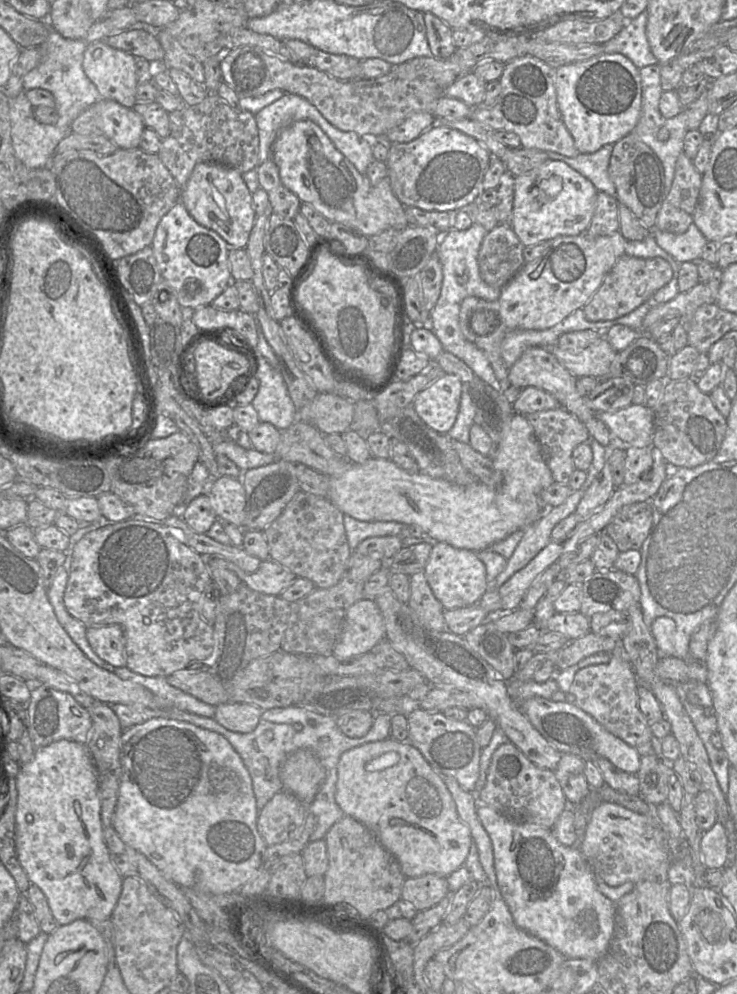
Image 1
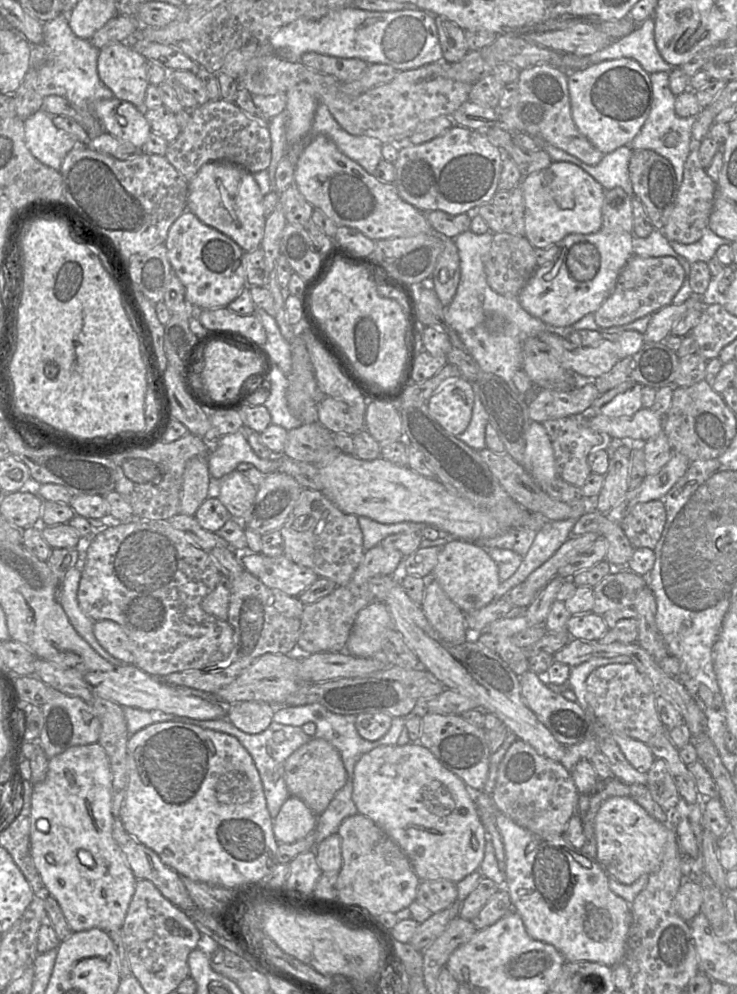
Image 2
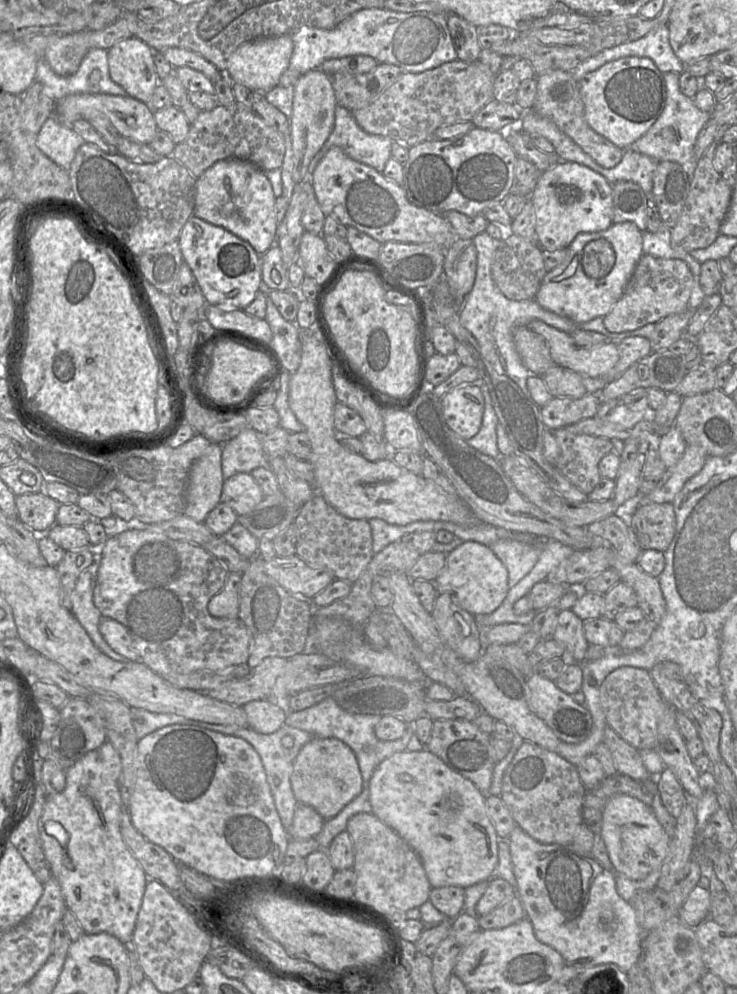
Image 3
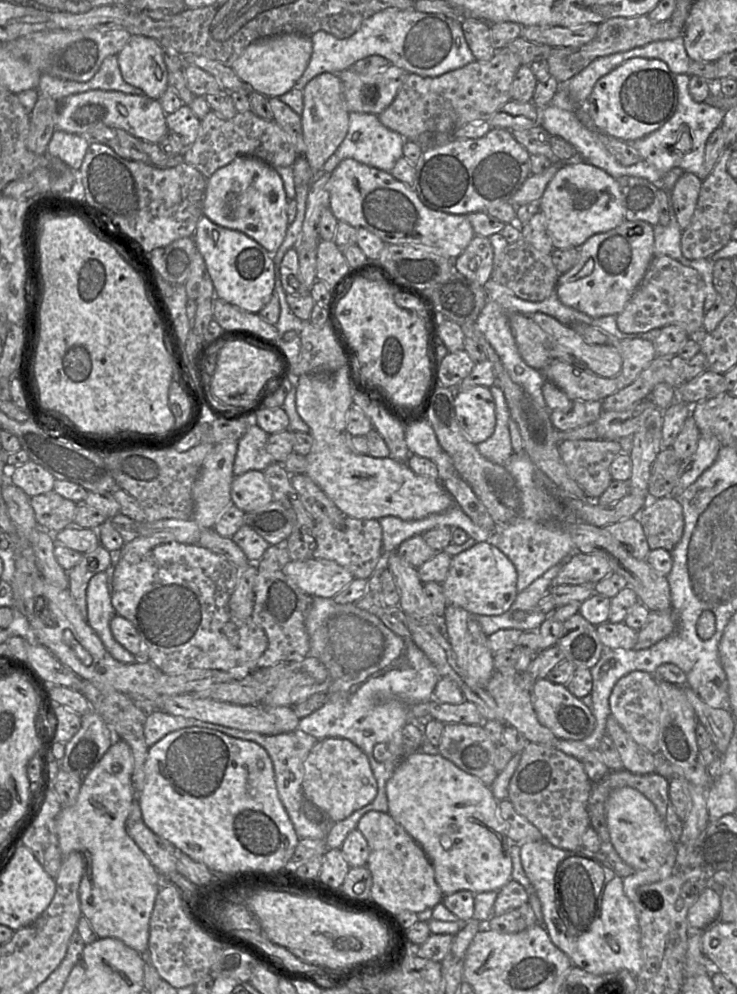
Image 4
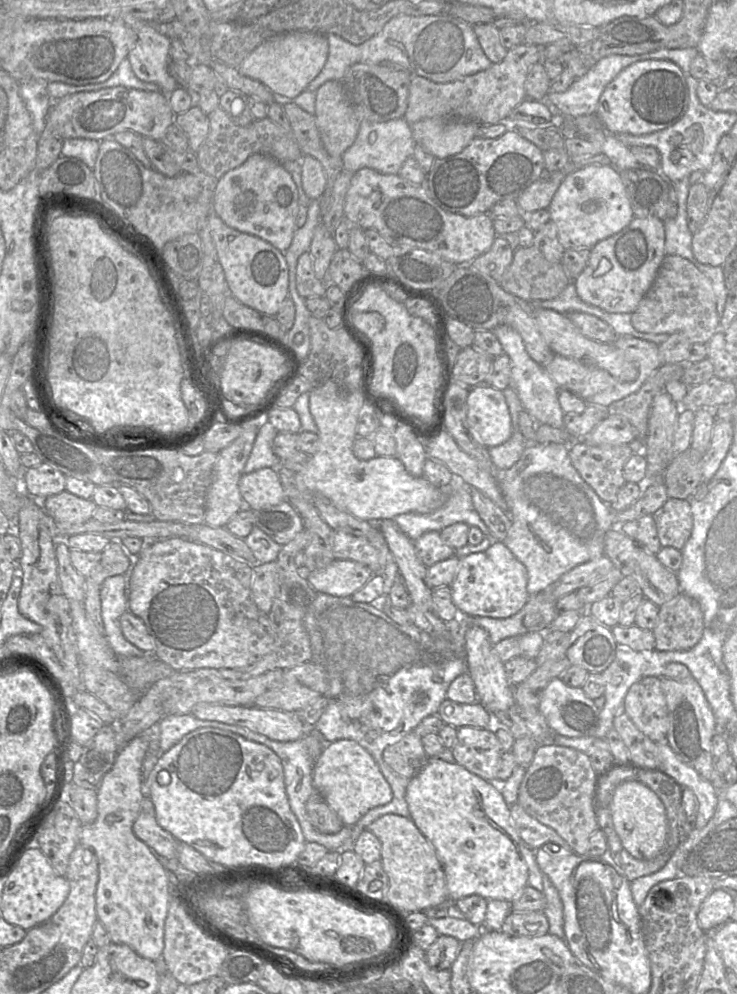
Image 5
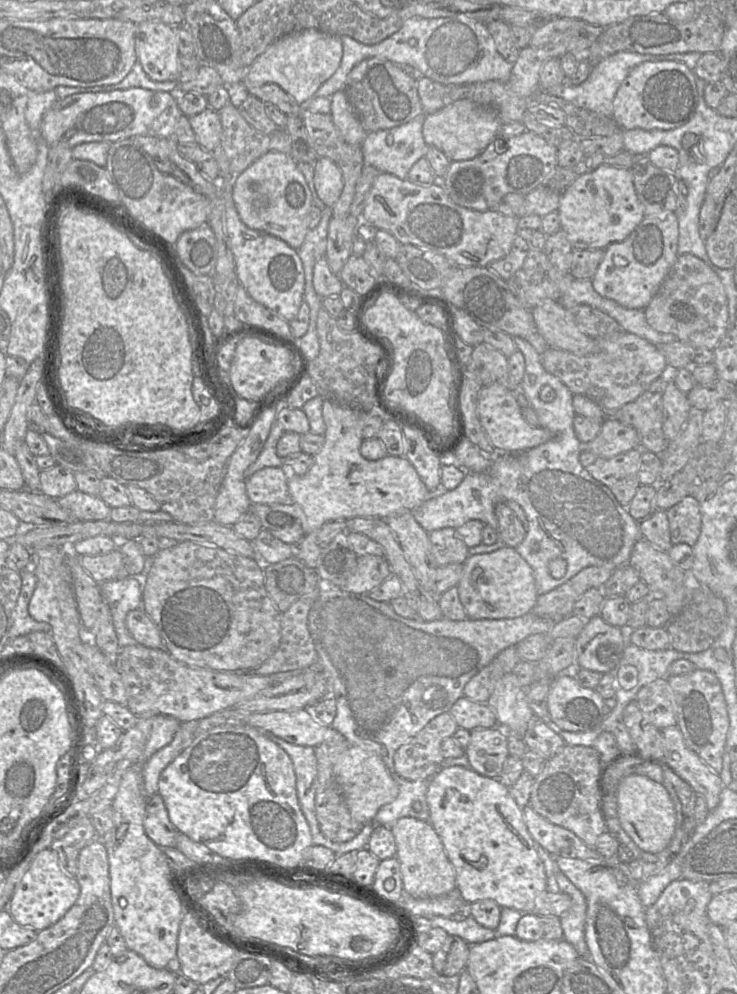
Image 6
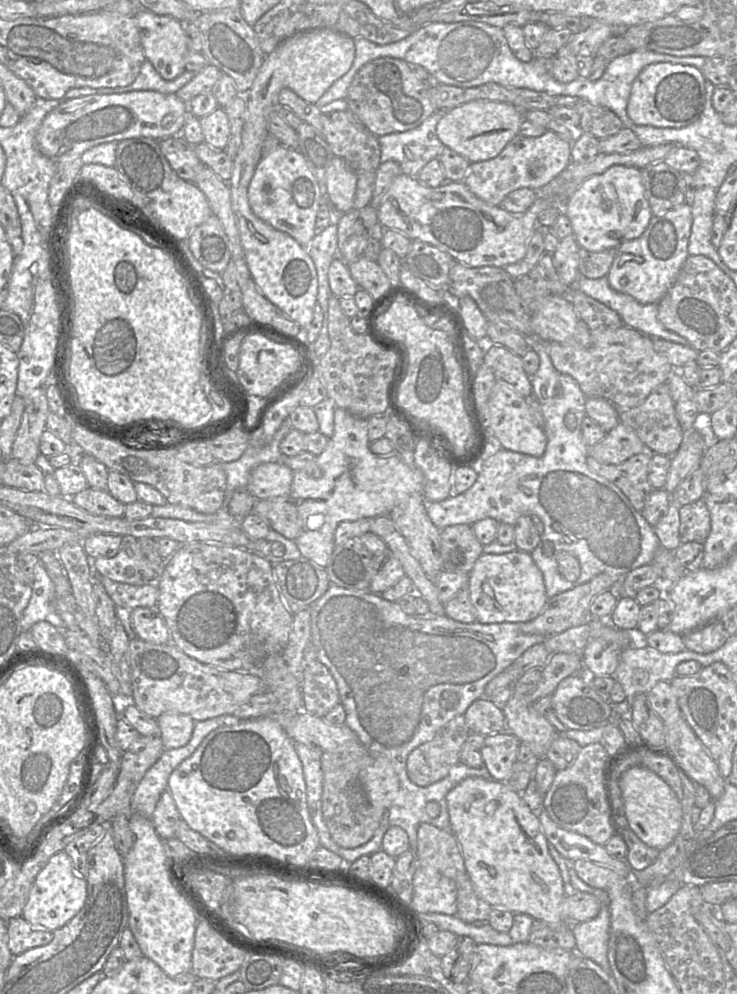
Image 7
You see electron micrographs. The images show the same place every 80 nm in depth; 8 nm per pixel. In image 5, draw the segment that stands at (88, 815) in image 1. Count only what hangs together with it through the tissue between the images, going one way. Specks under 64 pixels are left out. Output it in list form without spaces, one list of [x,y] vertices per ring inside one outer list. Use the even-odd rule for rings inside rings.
[[[152,726],[135,737],[118,751],[111,769],[96,789],[97,817],[92,823],[82,826],[79,836],[79,845],[91,848],[98,860],[98,882],[95,891],[97,921],[105,928],[113,943],[127,945],[138,955],[153,962],[161,958],[164,947],[164,923],[171,898],[168,872],[159,862],[158,856],[135,836],[132,826],[144,799],[142,763],[148,748],[154,743],[155,727]]]

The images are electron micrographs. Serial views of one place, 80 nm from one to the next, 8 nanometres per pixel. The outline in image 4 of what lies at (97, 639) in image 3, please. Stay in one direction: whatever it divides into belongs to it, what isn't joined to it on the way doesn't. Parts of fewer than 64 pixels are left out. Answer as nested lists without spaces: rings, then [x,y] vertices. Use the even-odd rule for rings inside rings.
[[[111,569],[96,573],[88,583],[86,621],[114,659],[134,663],[138,659],[115,640],[110,629],[110,621],[116,615],[111,602]]]

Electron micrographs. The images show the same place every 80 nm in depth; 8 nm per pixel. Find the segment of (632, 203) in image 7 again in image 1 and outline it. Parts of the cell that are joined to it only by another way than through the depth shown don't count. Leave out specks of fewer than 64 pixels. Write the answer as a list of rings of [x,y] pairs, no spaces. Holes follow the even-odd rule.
[[[548,159],[532,171],[514,177],[514,200],[510,227],[525,245],[557,236],[580,235],[593,217],[598,190],[594,184],[562,161]]]

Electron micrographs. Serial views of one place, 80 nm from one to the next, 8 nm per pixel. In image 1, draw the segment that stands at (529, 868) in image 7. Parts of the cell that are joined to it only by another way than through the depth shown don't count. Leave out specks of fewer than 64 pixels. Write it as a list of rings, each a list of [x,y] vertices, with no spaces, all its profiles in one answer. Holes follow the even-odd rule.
[[[387,738],[344,752],[337,764],[335,801],[345,816],[366,826],[378,842],[397,860],[406,878],[428,874],[447,877],[462,867],[473,844],[468,826],[460,819],[443,779],[423,755],[408,742]]]

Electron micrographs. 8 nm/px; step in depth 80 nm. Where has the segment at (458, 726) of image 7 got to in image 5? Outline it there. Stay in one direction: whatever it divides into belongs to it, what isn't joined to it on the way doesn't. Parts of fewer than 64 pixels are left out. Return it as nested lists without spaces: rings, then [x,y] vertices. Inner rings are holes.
[[[436,714],[424,718],[401,741],[384,749],[383,761],[397,775],[411,779],[429,759],[423,748],[422,738],[427,734],[437,734],[443,725],[443,721]]]

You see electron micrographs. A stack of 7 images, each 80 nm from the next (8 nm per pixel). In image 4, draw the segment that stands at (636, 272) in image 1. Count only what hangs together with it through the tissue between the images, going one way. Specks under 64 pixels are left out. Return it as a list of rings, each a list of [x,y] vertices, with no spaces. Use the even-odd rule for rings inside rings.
[[[666,255],[655,256],[627,305],[621,313],[616,315],[617,326],[624,333],[644,333],[653,329],[675,325],[682,327],[692,339],[699,340],[702,334],[707,333],[703,329],[706,313],[705,298],[705,283],[695,269],[685,266],[678,260]]]

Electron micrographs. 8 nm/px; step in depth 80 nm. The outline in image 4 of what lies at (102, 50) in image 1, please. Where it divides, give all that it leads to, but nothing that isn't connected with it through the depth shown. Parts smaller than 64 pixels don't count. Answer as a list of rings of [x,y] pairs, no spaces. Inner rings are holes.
[[[132,35],[116,55],[124,81],[159,100],[169,86],[163,54],[164,48],[156,40]]]

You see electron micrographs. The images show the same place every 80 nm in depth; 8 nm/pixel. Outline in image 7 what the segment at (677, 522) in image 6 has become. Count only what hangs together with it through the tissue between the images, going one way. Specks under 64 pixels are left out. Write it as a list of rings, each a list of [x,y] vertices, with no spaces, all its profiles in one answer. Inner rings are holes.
[[[703,499],[679,508],[679,535],[682,543],[704,543],[711,531],[710,512]]]

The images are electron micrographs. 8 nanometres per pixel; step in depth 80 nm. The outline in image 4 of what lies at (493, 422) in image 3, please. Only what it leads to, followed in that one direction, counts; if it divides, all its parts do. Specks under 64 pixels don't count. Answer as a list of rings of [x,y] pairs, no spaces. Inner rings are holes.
[[[491,386],[490,390],[495,403],[496,426],[493,434],[476,446],[485,458],[507,466],[515,455],[509,430],[509,409],[503,391],[497,386]]]

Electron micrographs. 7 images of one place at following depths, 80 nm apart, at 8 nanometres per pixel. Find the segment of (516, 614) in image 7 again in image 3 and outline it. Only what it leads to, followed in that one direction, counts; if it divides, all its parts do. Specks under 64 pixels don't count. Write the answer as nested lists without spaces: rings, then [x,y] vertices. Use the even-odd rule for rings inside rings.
[[[467,541],[446,555],[446,563],[433,581],[439,593],[450,595],[463,610],[472,615],[493,613],[504,602],[509,591],[508,570],[490,546]]]

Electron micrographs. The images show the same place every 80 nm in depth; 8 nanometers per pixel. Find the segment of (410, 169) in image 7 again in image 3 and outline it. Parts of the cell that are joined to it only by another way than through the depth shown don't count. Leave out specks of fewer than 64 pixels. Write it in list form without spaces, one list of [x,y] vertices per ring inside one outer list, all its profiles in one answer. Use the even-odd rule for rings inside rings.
[[[337,106],[327,148],[338,147],[353,160],[381,173],[391,158],[392,145],[390,138],[365,132],[357,124],[351,111]]]

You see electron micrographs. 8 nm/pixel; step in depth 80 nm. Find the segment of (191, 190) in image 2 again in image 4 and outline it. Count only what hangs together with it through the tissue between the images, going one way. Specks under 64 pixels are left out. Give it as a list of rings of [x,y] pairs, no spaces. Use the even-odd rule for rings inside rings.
[[[240,156],[207,178],[203,216],[219,226],[247,235],[268,252],[275,253],[289,226],[288,202],[283,180],[275,168],[256,157]]]

